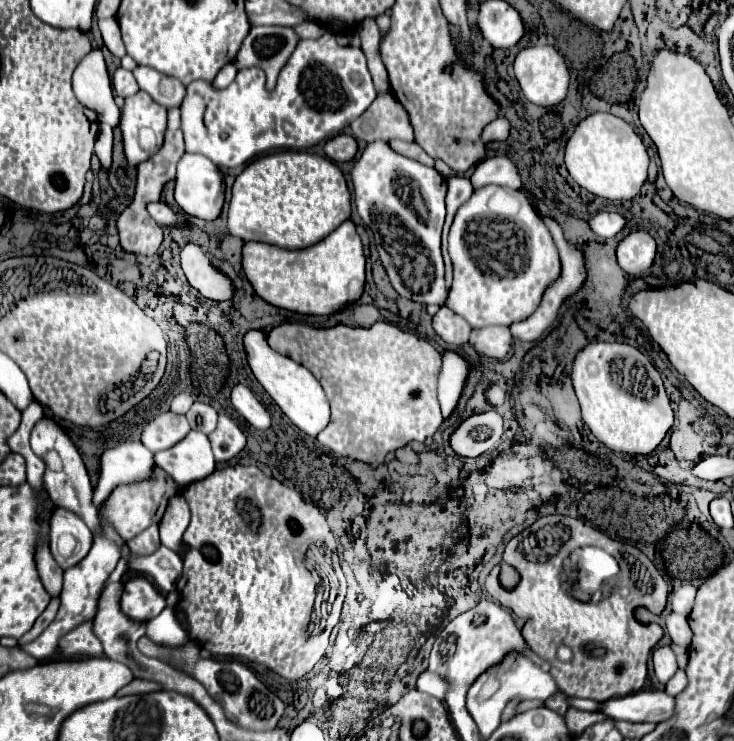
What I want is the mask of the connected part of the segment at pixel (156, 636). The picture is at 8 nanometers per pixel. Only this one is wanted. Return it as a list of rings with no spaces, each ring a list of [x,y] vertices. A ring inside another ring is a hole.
[[[174,606],[164,608],[152,622],[146,624],[146,630],[150,632],[150,638],[154,644],[182,646],[188,642],[188,634],[184,632],[184,628],[180,624]]]

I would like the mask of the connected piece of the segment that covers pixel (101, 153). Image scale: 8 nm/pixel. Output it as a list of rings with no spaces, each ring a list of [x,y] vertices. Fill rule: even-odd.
[[[100,130],[98,132],[94,154],[98,156],[102,168],[108,170],[112,164],[112,130]]]

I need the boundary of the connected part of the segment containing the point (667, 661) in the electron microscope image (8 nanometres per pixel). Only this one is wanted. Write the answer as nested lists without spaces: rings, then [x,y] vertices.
[[[670,646],[656,648],[654,656],[652,656],[652,664],[654,664],[654,672],[656,672],[656,678],[660,684],[666,684],[678,670],[676,656],[674,656]]]

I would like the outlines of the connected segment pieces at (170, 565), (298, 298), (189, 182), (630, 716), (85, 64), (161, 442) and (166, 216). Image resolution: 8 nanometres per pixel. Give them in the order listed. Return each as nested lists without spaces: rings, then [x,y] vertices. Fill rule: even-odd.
[[[160,546],[150,556],[132,556],[130,570],[154,578],[154,584],[162,594],[176,588],[176,580],[182,574],[182,556]]]
[[[352,220],[342,222],[332,234],[304,250],[284,250],[264,242],[244,244],[242,266],[256,294],[272,306],[300,314],[332,314],[356,302],[364,288],[364,248]]]
[[[184,152],[184,156],[178,162],[174,198],[176,198],[178,206],[186,214],[202,218],[202,220],[216,220],[218,212],[222,212],[222,206],[224,206],[224,192],[222,192],[222,174],[220,174],[220,170],[206,156]]]
[[[642,690],[636,694],[608,700],[604,704],[604,712],[616,720],[660,724],[674,716],[676,702],[662,690]]]
[[[100,50],[88,52],[88,56],[78,62],[72,76],[72,90],[78,102],[96,112],[100,120],[110,126],[118,125],[120,108],[114,102],[110,76]]]
[[[164,412],[148,422],[142,430],[142,444],[150,452],[160,452],[178,444],[190,432],[188,420],[182,414]]]
[[[160,200],[160,202],[150,202],[150,204],[146,206],[146,210],[148,210],[148,214],[150,214],[160,226],[164,226],[164,224],[168,224],[168,226],[186,226],[186,224],[176,222],[174,212],[172,212],[162,200]]]

